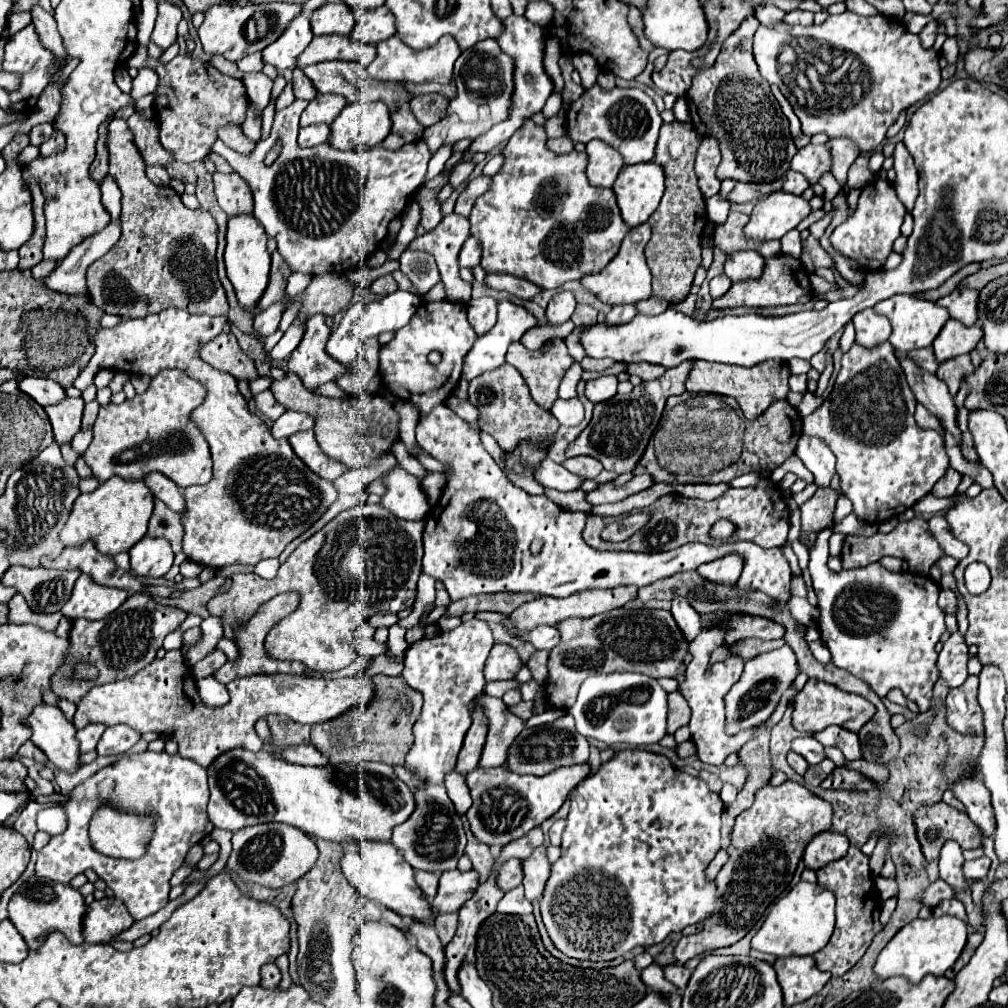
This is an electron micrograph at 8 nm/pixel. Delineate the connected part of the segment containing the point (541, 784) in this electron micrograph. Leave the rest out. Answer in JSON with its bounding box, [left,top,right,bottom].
[467,764,591,846]

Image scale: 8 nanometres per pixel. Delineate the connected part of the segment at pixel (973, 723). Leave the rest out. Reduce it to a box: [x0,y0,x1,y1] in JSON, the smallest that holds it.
[947,676,983,736]

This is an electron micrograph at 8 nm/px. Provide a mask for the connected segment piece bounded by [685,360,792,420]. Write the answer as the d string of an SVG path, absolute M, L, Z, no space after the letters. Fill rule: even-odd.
M769 360L755 368L733 368L733 366L725 366L725 364L697 362L697 364L693 364L691 374L687 376L685 388L691 394L709 392L709 394L731 396L739 402L745 418L755 420L757 416L761 416L761 412L765 412L767 406L771 406L771 402L785 398L785 394L789 392L788 381L791 374L789 363L783 360Z

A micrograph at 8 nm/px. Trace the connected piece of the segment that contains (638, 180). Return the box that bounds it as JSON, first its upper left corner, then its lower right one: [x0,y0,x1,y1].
[613,162,663,226]

